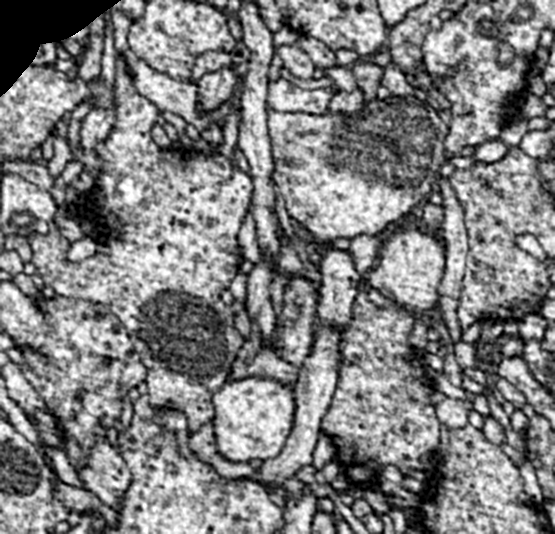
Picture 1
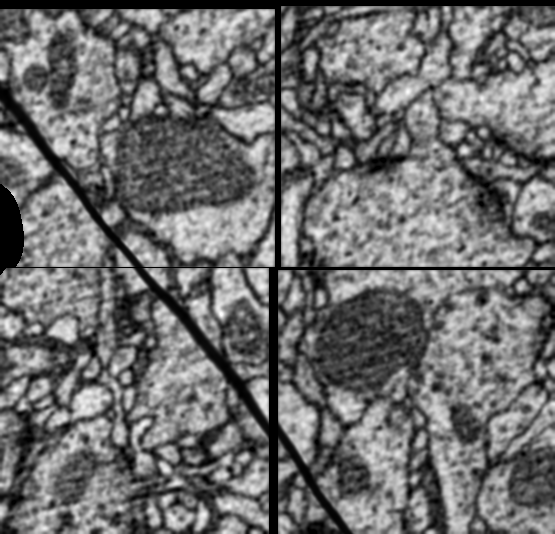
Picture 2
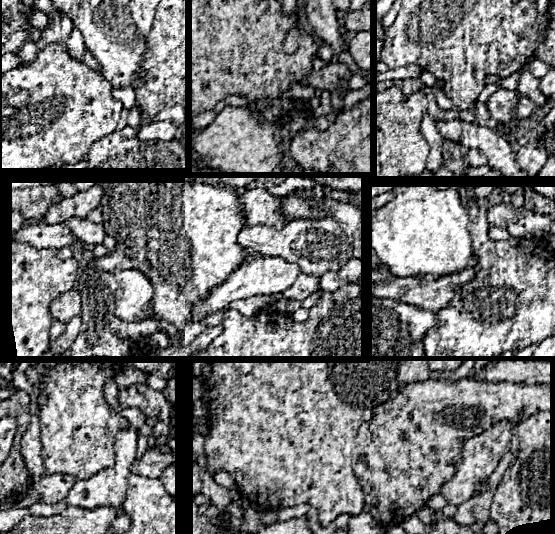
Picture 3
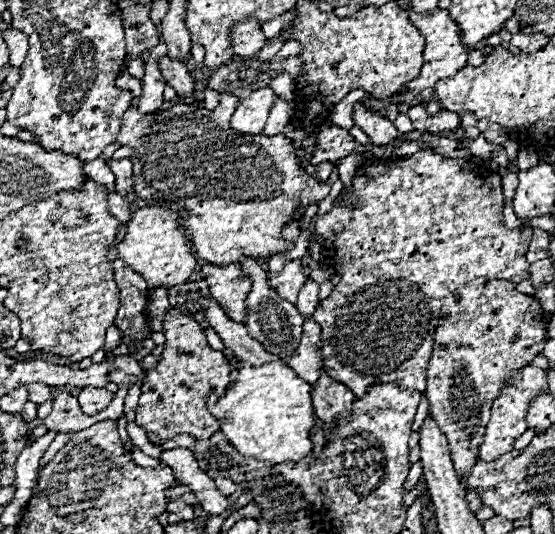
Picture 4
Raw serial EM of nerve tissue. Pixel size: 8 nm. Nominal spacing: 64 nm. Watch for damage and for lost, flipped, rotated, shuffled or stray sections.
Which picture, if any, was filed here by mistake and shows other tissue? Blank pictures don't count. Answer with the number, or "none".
none

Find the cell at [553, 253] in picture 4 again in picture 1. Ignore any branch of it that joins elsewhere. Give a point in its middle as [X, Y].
[14, 243]

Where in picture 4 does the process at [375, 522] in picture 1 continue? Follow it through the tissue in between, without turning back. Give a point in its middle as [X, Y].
[178, 512]

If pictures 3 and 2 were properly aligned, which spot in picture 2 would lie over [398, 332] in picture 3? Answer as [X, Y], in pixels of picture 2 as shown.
[354, 375]

